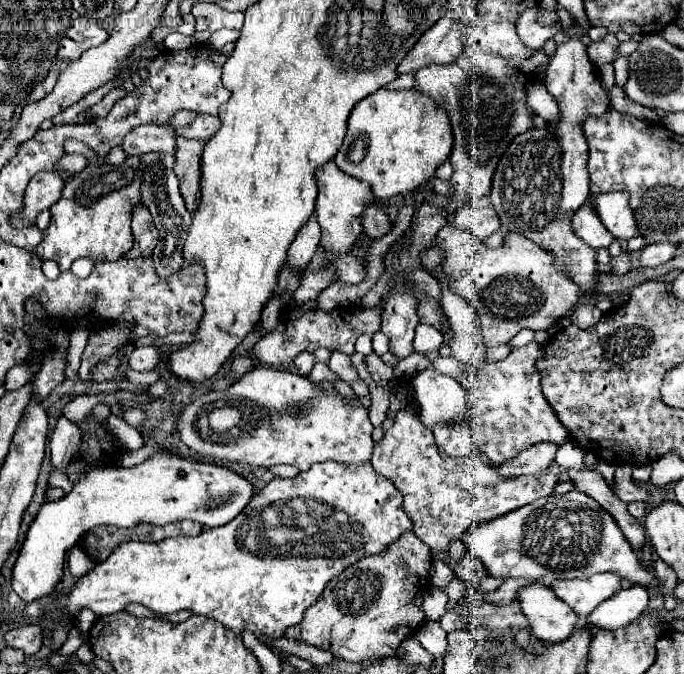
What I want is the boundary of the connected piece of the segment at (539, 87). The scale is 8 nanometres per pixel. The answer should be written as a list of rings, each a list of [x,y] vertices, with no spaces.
[[[528,83],[528,105],[532,105],[532,109],[546,121],[558,121],[562,117],[556,99],[542,83]]]

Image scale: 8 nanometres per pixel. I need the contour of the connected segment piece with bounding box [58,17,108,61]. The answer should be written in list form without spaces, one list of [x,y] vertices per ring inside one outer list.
[[[78,17],[72,23],[72,29],[68,29],[64,41],[60,43],[58,57],[76,61],[86,49],[102,45],[108,39],[108,31],[102,29],[96,21],[88,17]]]

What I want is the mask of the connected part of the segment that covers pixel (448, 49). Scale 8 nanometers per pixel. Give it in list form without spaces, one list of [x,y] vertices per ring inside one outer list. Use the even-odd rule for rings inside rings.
[[[442,17],[420,37],[416,43],[416,49],[404,57],[404,61],[398,67],[398,73],[410,73],[418,71],[430,63],[452,63],[458,59],[464,47],[464,31],[462,25],[456,25],[452,17]]]

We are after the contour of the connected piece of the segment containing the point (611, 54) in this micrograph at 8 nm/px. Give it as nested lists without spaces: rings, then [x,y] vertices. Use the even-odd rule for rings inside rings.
[[[608,33],[608,35],[604,37],[604,41],[592,43],[592,45],[588,47],[588,57],[590,57],[590,61],[592,61],[594,65],[614,63],[616,57],[620,57],[618,47],[620,47],[620,41],[616,39],[616,35],[614,35],[614,33]]]

